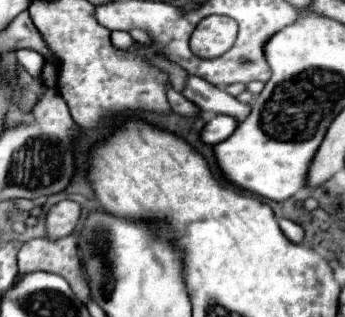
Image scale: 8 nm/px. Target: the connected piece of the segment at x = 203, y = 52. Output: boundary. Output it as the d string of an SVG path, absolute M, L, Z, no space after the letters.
M200 22L190 38L190 50L198 54L198 58L218 58L234 46L236 34L238 28L202 28Z

